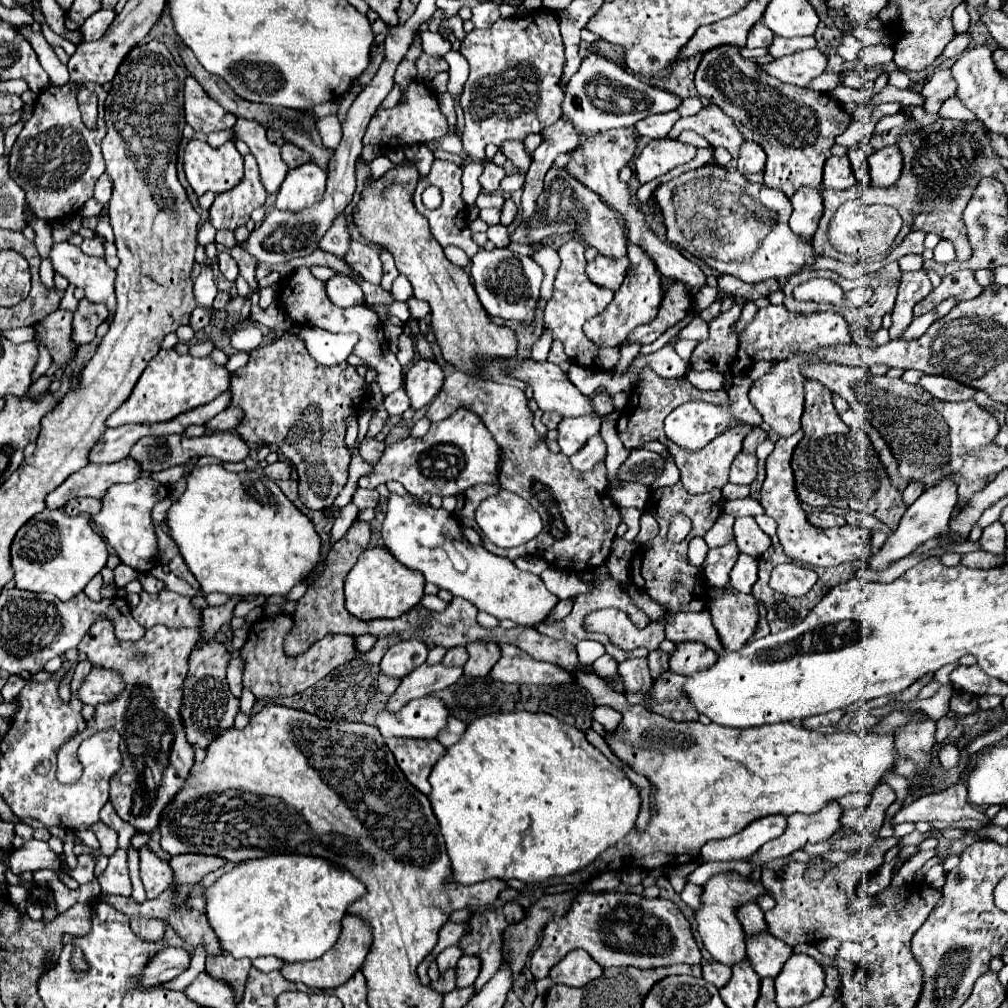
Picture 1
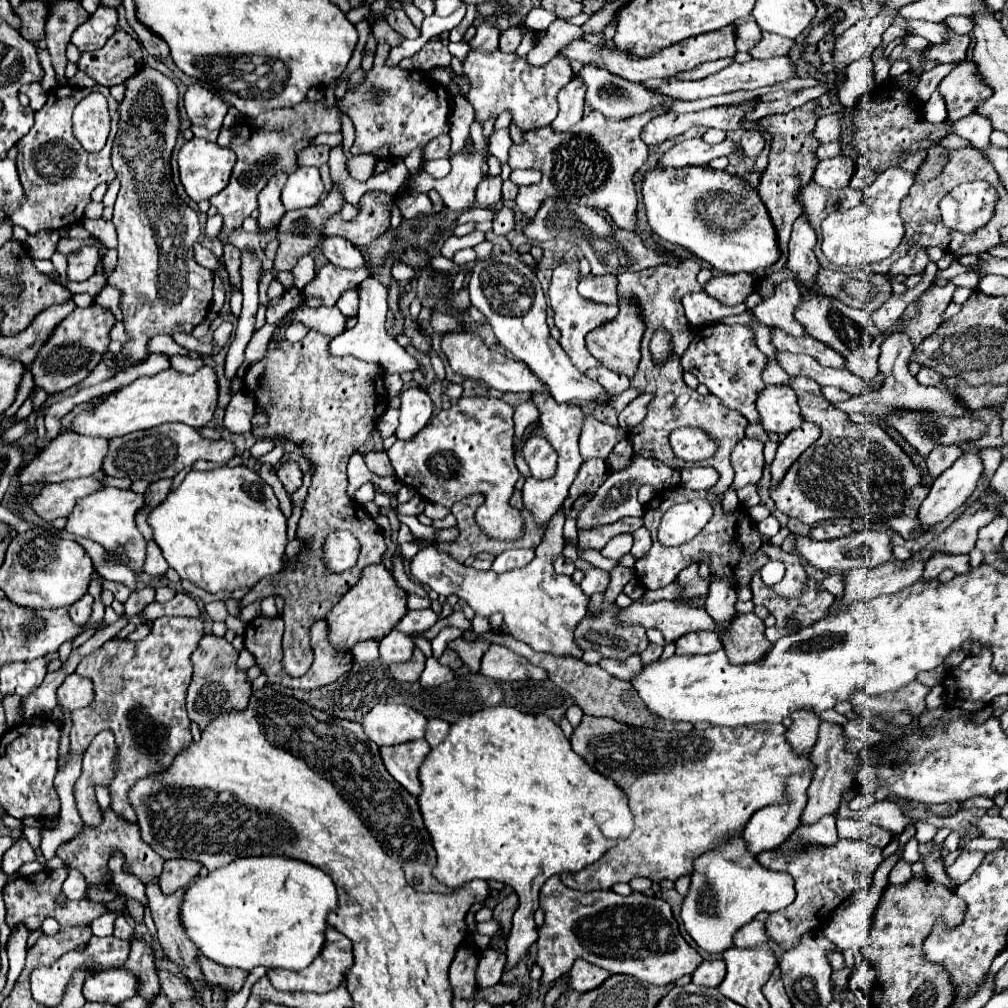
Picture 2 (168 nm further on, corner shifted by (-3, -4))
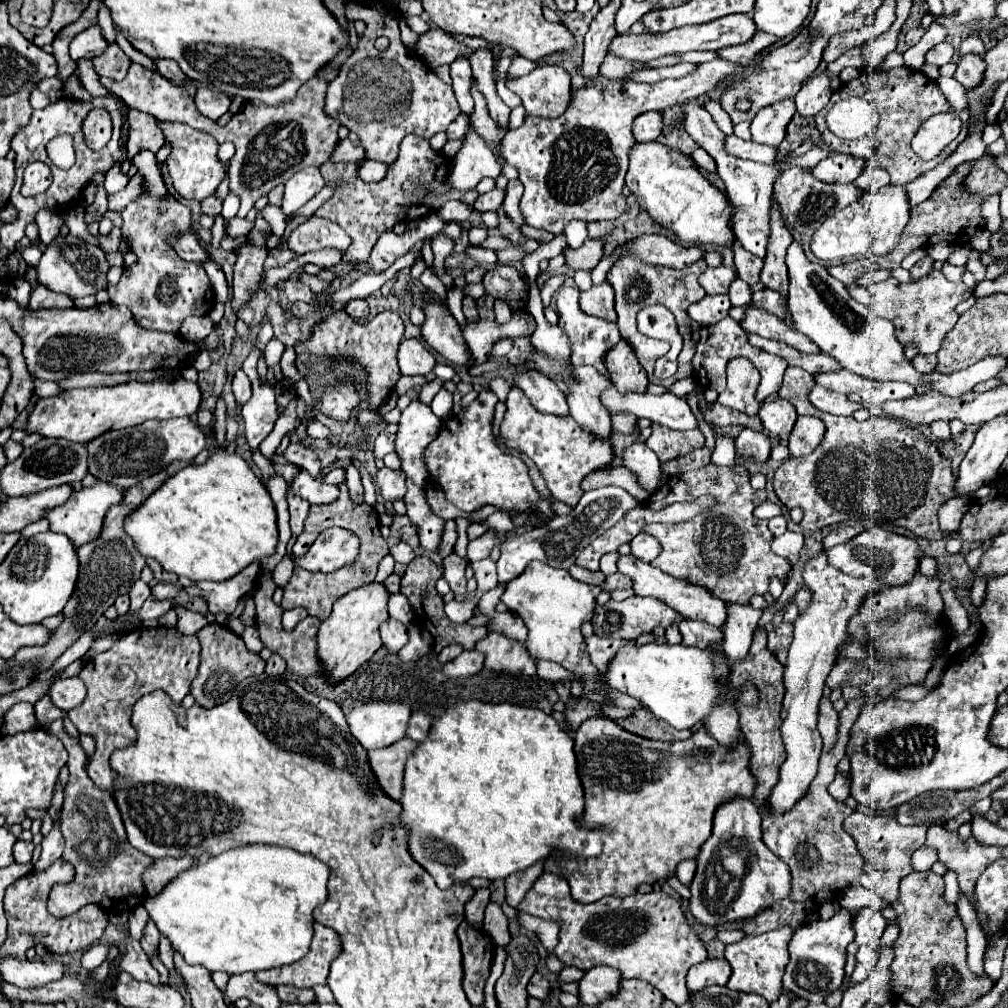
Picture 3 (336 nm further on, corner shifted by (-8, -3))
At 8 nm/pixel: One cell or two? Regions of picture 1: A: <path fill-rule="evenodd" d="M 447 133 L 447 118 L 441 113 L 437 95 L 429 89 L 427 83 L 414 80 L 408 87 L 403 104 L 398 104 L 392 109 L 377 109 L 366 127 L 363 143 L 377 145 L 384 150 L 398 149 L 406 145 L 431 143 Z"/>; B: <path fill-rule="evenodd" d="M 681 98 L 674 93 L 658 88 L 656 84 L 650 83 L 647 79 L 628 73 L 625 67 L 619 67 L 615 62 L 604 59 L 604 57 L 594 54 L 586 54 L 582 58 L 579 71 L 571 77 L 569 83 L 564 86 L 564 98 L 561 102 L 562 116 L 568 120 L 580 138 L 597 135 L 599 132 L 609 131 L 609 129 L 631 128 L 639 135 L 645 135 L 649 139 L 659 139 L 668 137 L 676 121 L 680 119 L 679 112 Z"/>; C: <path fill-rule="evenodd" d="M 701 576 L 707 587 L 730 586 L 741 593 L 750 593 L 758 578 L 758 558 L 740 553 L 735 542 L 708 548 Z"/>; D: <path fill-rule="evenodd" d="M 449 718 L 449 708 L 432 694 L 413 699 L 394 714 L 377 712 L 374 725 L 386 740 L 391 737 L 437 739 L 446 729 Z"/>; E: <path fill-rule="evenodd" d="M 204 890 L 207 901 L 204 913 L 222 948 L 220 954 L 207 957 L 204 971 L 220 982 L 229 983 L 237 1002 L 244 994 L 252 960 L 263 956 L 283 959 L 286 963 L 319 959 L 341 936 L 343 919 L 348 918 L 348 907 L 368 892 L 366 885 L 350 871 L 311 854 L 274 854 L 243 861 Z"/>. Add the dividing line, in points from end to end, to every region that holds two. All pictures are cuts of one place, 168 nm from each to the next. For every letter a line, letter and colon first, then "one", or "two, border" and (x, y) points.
A: one
B: two, border (675, 110), (648, 114), (634, 125)
C: two, border (740, 553), (729, 571), (728, 585)
D: one
E: two, border (222, 950), (224, 949), (235, 958), (248, 957), (251, 960)

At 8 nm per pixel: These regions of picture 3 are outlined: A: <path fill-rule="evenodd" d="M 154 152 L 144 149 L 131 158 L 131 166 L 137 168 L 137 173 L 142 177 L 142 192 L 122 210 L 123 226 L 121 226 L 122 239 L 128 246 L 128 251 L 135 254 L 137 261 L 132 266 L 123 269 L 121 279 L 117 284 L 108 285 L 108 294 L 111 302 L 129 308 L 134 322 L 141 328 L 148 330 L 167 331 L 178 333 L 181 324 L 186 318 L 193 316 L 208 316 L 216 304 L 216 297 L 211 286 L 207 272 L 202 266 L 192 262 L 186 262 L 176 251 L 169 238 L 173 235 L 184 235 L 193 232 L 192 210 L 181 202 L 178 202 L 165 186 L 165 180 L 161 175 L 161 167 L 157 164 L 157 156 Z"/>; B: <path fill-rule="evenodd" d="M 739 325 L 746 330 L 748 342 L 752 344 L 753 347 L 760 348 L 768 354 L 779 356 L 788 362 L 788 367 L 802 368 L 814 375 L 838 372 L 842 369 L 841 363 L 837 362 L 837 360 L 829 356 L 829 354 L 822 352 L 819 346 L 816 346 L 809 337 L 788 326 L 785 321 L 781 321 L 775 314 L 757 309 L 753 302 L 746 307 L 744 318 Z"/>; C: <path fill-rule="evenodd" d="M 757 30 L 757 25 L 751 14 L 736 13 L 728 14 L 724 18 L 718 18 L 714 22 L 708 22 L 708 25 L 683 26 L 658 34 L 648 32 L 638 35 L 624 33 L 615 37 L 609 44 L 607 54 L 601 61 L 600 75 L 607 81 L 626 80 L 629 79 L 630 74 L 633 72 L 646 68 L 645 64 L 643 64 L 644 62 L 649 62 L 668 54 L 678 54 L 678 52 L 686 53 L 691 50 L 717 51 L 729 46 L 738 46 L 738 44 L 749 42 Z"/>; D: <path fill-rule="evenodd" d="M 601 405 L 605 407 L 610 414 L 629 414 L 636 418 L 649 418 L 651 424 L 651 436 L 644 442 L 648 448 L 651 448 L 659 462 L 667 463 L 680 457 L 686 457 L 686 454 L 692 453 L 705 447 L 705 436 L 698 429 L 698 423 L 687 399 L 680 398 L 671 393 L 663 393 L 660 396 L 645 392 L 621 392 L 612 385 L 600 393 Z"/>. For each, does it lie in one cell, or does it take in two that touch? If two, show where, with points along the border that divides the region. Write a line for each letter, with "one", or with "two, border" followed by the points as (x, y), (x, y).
A: one
B: two, border (747, 334), (752, 332), (765, 338), (783, 341), (805, 353), (821, 352)
C: two, border (607, 51), (616, 52), (625, 58), (643, 62)
D: two, border (653, 423), (660, 423), (679, 430), (697, 429)

